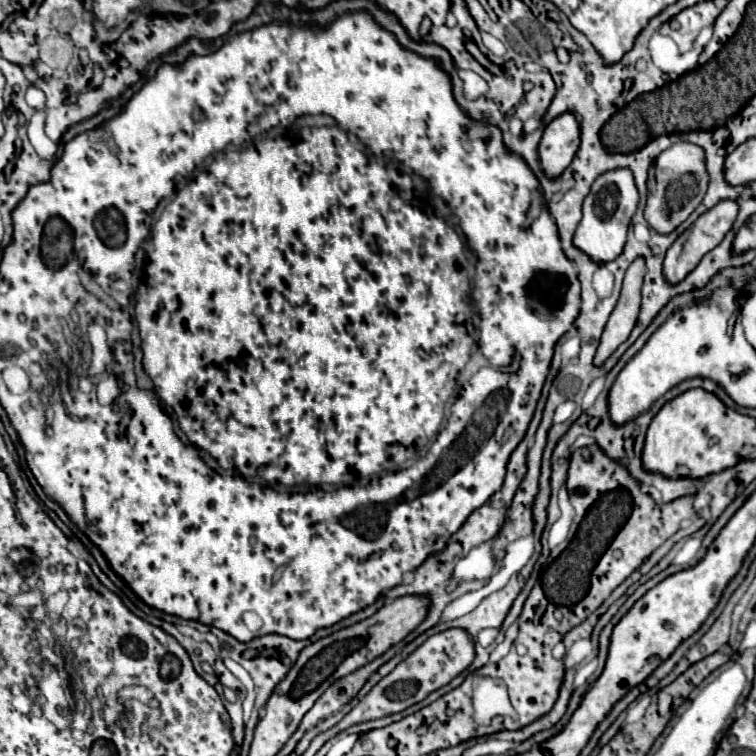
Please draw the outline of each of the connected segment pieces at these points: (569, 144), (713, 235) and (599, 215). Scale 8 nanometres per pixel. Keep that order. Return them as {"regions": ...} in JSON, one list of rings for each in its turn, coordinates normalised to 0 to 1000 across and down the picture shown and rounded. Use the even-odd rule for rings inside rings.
{"regions":[[[[746,149],[722,165],[717,187],[712,192],[714,218],[725,237],[741,234],[754,218],[767,192],[767,168],[757,149]]],[[[963,263],[960,266],[952,266],[939,279],[934,279],[931,284],[926,284],[923,292],[907,308],[902,308],[892,319],[892,324],[884,329],[884,335],[878,340],[878,369],[886,377],[897,377],[926,348],[926,343],[937,332],[942,332],[958,316],[958,311],[968,303],[968,295],[971,295],[974,284],[976,284],[976,271],[974,271],[974,266],[963,266]]],[[[815,224],[815,226],[802,226],[796,229],[778,261],[772,263],[772,276],[770,276],[770,292],[759,308],[759,327],[775,335],[786,348],[804,348],[812,345],[828,321],[828,308],[833,290],[844,274],[844,253],[839,245],[839,234],[831,224]]]]}

